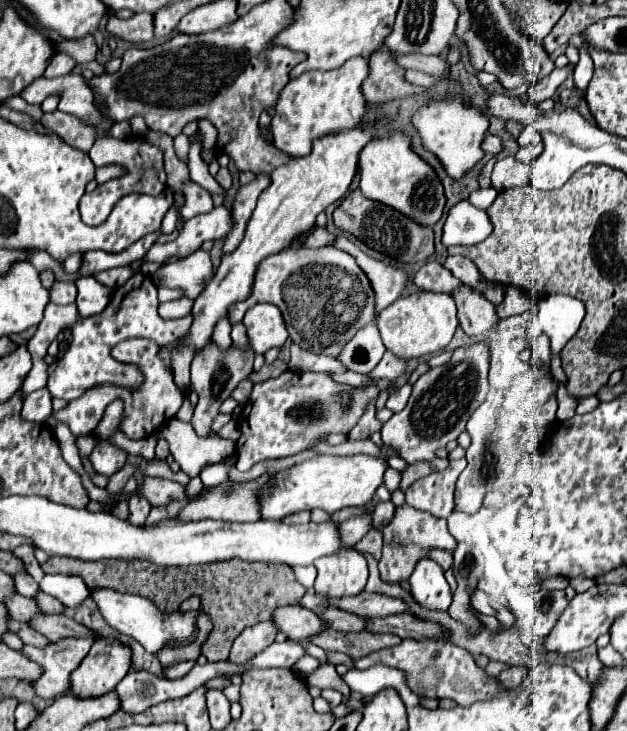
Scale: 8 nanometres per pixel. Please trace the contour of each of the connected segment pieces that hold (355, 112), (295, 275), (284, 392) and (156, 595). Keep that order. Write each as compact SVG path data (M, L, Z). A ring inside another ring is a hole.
M351 57L343 67L333 71L307 71L289 81L281 91L273 117L273 143L295 157L307 155L311 143L323 135L357 127L369 113L369 103L363 97L361 85L369 73L365 57Z
M333 245L319 249L289 247L261 261L255 273L255 287L251 297L231 307L229 321L233 325L241 323L245 311L261 301L281 305L283 319L293 343L309 353L323 353L335 359L359 329L377 321L375 291L369 277L357 265L353 255Z
M291 369L275 379L257 383L241 411L241 421L245 425L239 425L237 469L249 471L259 461L297 455L331 433L349 433L379 393L381 389L377 385L353 387L337 383L331 373L301 373ZM343 395L347 395L347 403L341 403Z
M67 557L67 573L83 577L89 589L111 588L121 593L137 593L141 597L147 597L163 613L175 613L175 609L187 597L199 595L203 609L213 617L213 625L217 627L217 645L221 649L221 659L227 659L235 637L245 627L271 619L279 607L299 605L299 599L305 595L305 587L297 583L295 573L289 565L249 563L241 559L197 567L155 567L145 561L79 561Z

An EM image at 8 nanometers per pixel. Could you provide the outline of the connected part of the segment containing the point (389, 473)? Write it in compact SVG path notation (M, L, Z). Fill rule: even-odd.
M388 467L384 473L384 483L390 492L399 488L401 481L400 473L391 467Z

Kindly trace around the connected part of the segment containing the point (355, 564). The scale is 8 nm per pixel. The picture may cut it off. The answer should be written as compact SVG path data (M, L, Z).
M347 549L345 553L331 557L321 557L315 561L315 567L315 591L325 597L351 597L365 589L369 577L367 561L355 549Z

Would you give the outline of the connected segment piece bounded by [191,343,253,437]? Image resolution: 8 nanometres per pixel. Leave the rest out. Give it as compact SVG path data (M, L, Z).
M213 343L213 345L207 345L207 349L199 351L199 355L191 363L191 385L199 395L191 425L193 425L193 429L197 431L199 437L209 437L213 433L211 423L219 415L221 403L233 393L233 389L239 385L239 381L249 377L251 371L253 371L253 353L249 349L239 351L237 347L231 347L229 351L221 351Z

